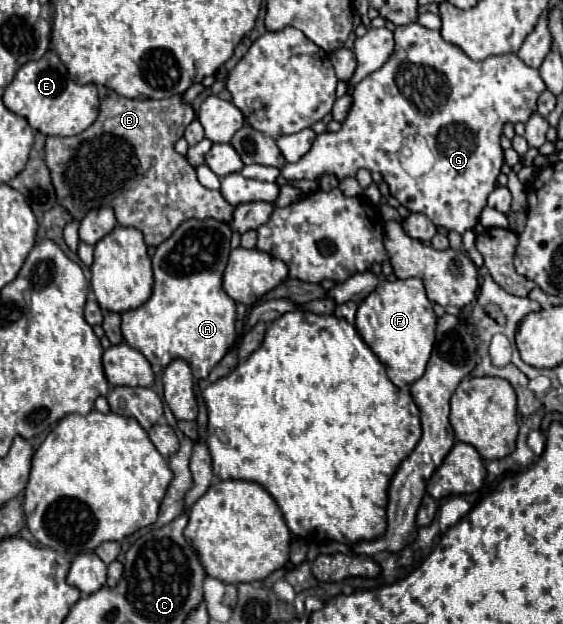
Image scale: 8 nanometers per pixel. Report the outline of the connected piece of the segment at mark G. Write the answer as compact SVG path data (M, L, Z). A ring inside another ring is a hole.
M418 22L398 26L394 32L394 42L394 52L384 62L384 66L354 86L354 102L346 120L342 122L342 128L334 134L320 134L314 140L310 152L294 164L284 164L280 174L286 180L318 180L326 174L344 180L348 176L356 176L360 168L380 172L390 186L390 194L410 212L426 214L436 226L464 234L478 224L488 194L496 186L496 178L504 164L504 154L500 148L504 124L526 122L530 114L536 112L536 100L546 90L544 80L536 68L526 66L516 54L492 56L482 62L474 62L456 44L446 42L440 30L424 28ZM416 134L426 138L428 148L436 156L436 162L428 174L412 178L400 164L398 150L408 136Z

